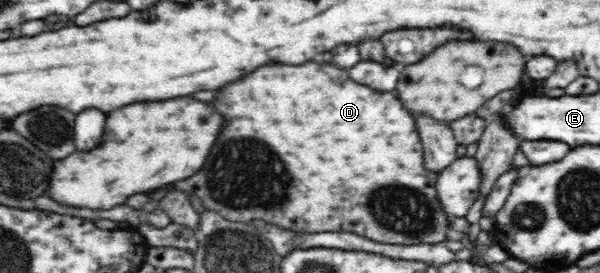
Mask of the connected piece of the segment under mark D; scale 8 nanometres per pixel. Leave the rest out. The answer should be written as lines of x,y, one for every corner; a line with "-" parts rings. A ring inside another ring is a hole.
305,63
297,67
295,65
267,65
267,67
259,67
255,73
245,75
241,81
231,83
225,89
221,89
219,99
213,103
213,107
225,117
229,125
221,131
203,169
195,177
175,183
177,189
183,189
183,192
189,195
197,195
207,210
216,211
231,221
247,223
260,219
297,232
345,231
345,233
357,233
377,243
390,243
391,245
419,245
419,243
437,245
437,243
446,241
450,229
449,220
453,217
445,215
436,201
435,181
438,173
423,167
423,145
417,135
415,119
411,119
411,115
403,111
403,105
399,103
399,99
395,99
393,93
377,93
369,89
367,85
357,85
355,81
349,79
347,71
337,69
335,65
327,65
327,63
325,65

